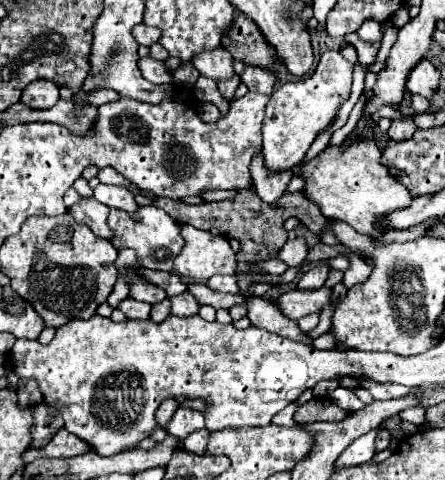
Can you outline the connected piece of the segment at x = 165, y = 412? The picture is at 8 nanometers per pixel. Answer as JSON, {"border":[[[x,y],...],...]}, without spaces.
{"border":[[[173,397],[165,399],[165,401],[159,405],[159,409],[157,409],[157,423],[159,423],[161,427],[167,427],[167,423],[169,423],[171,417],[173,417],[173,413],[177,411],[177,407],[179,407],[179,403],[177,403]]]}

